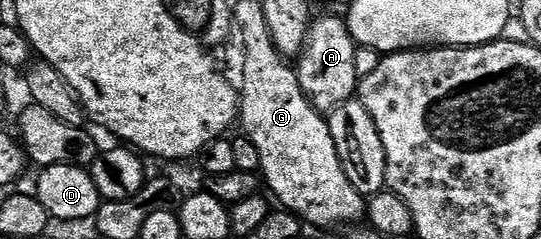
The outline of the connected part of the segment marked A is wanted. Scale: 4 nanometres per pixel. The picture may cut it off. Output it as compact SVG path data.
M321 17L310 24L309 38L305 40L295 68L303 95L323 115L332 113L358 96L359 78L355 71L355 51L358 48L348 24L342 18L340 21L337 17Z

